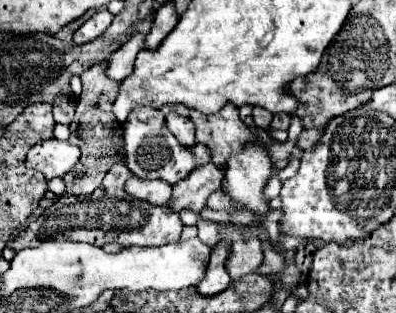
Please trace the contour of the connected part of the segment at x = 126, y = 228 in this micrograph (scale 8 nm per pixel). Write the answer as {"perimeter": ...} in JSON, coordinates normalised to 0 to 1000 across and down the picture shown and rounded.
{"perimeter":[[[301,518],[275,543],[265,581],[235,620],[144,633],[129,665],[68,722],[68,792],[134,760],[225,773],[235,786],[265,786],[275,773],[301,773],[311,786],[407,786],[452,767],[462,735],[457,696],[422,658],[381,658],[326,626],[311,601],[326,562],[331,550]]]}

